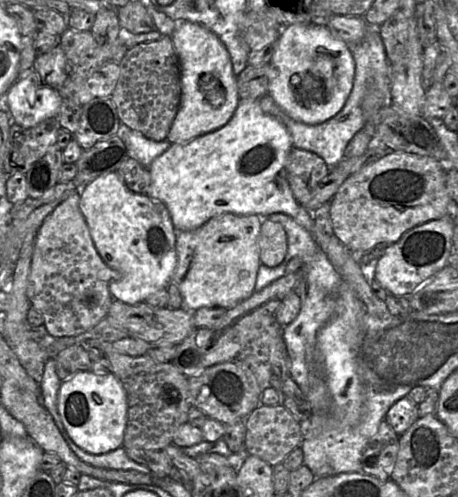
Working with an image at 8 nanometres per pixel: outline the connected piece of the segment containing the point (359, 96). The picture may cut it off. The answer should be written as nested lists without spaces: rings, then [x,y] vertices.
[[[368,29],[364,39],[349,45],[355,62],[355,75],[351,92],[342,109],[323,123],[308,125],[287,116],[268,95],[259,98],[264,113],[281,122],[291,136],[294,147],[308,150],[321,157],[330,168],[335,168],[343,159],[344,151],[353,137],[371,121],[375,112],[392,104],[391,66],[378,29]]]

